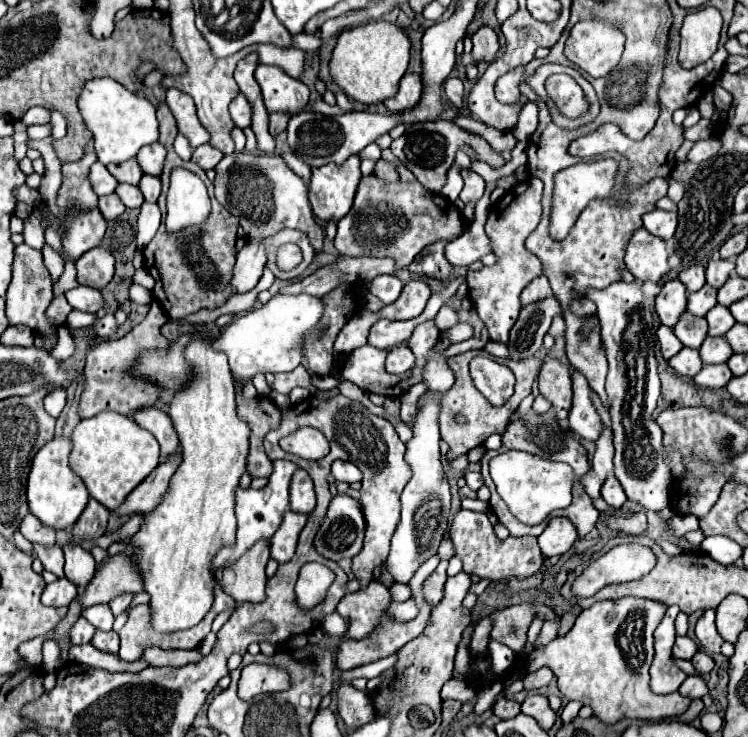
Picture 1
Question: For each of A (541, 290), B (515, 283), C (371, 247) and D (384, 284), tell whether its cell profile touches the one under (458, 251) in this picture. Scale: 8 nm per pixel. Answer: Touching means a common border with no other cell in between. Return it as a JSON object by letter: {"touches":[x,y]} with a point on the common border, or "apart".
{"A":"apart","B":{"touches":[485,231]},"C":{"touches":[460,234]},"D":"apart"}

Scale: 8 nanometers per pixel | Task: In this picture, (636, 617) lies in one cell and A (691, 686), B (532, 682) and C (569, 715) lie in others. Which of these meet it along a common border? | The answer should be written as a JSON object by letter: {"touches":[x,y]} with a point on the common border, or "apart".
{"A":{"touches":[685,696]},"B":{"touches":[543,668]},"C":{"touches":[575,700]}}

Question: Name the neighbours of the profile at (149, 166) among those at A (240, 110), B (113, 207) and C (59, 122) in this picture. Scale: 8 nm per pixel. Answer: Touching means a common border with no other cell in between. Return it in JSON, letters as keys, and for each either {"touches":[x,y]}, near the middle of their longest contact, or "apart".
{"A":"apart","B":"apart","C":"apart"}

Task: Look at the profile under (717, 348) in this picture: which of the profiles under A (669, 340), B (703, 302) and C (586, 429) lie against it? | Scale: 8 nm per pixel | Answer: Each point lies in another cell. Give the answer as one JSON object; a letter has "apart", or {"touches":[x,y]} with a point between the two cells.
{"A":"apart","B":"apart","C":"apart"}

